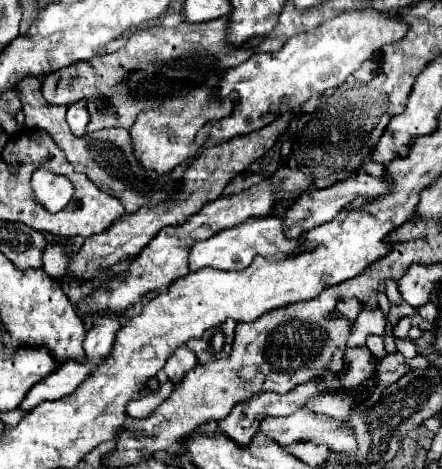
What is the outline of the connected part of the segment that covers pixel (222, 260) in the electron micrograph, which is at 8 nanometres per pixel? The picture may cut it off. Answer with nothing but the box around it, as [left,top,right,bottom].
[189,216,297,272]

